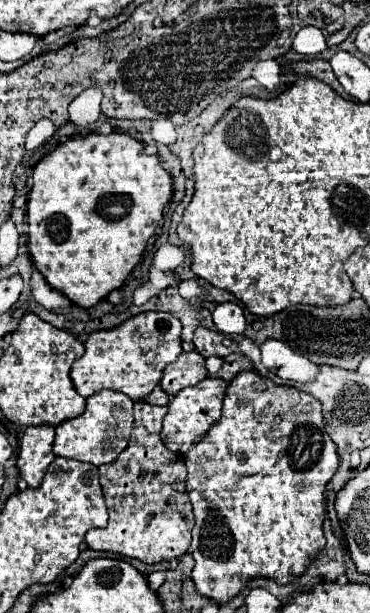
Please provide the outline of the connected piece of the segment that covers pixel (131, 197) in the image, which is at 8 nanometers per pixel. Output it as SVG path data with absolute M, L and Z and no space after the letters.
M89 133L83 135L79 139L69 139L65 143L61 143L55 151L51 151L49 155L45 155L33 169L33 187L29 191L29 201L27 201L27 217L29 217L29 253L35 261L37 271L45 277L45 281L57 289L59 293L63 293L67 299L71 299L73 303L77 303L83 309L89 309L93 305L97 305L101 299L105 299L111 291L123 287L125 279L131 275L133 267L141 261L143 251L147 247L147 241L157 233L157 225L163 219L163 209L169 203L169 199L173 197L173 183L171 183L171 175L161 167L161 161L157 155L147 155L145 153L145 145L139 143L137 139L133 139L127 133L109 133L109 135L97 135L97 133Z

